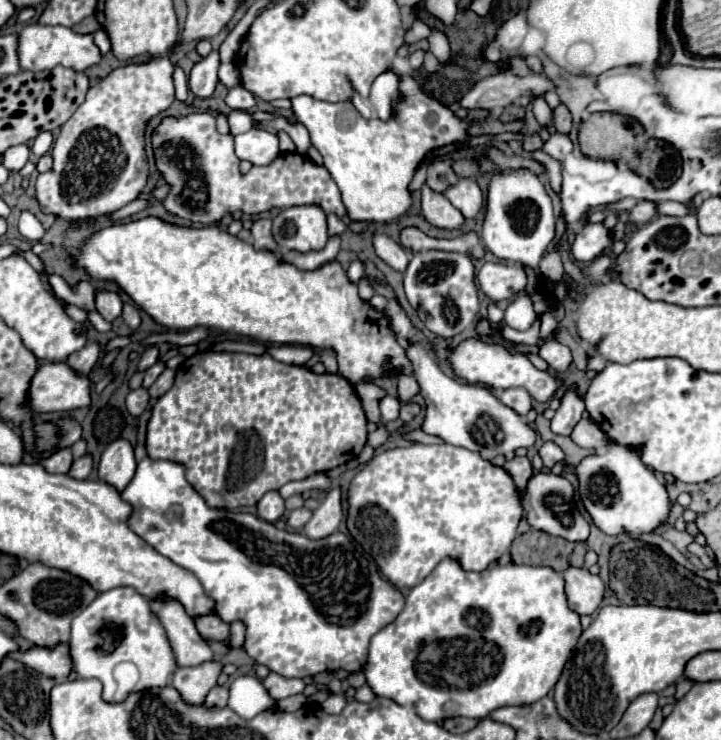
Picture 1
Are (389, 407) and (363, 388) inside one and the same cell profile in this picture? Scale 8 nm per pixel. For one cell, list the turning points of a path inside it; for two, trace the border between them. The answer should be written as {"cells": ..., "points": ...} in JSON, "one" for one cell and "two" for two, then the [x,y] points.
{"cells":"two","points":[[381,419],[379,403],[380,400],[382,398],[385,398],[387,395]]}

